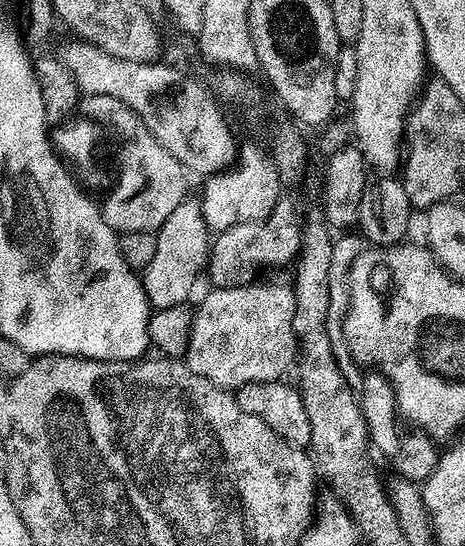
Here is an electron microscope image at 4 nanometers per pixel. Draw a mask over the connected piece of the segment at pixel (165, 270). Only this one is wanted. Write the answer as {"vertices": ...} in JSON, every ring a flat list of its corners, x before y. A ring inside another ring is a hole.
{"vertices":[[193,198,182,200,180,206,176,206,176,210,172,210,172,214,168,214,166,221,156,229,156,235,156,256,140,272,144,294,154,310,186,304,186,295,194,279,203,275,212,243,212,233,204,222,201,203]]}

